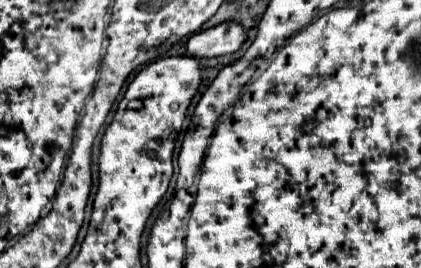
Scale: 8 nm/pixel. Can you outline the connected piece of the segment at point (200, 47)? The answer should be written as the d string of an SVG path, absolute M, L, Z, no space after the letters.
M223 22L215 28L193 34L187 42L187 56L193 58L217 58L233 54L245 40L245 30L235 22Z

